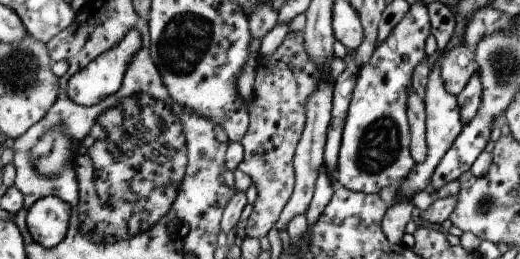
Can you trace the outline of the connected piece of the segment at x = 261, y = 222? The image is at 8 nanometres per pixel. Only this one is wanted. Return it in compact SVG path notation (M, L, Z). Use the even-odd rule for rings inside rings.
M290 32L272 56L258 56L254 74L252 93L243 102L249 125L239 140L243 157L236 169L247 174L257 190L244 232L246 237L259 239L268 234L293 191L295 176L291 160L305 123L305 100L321 77L304 52L301 33Z

